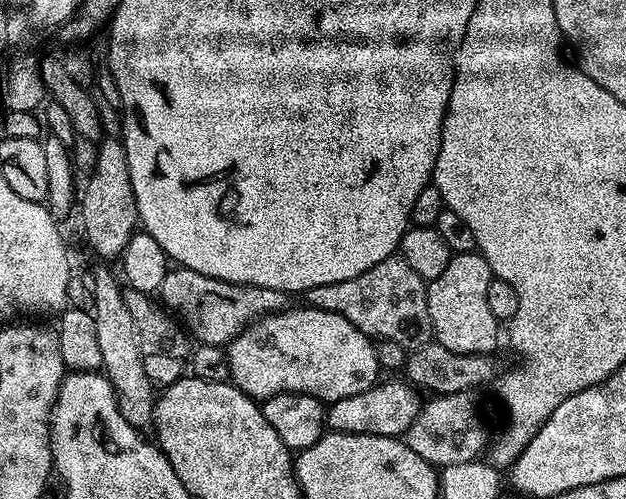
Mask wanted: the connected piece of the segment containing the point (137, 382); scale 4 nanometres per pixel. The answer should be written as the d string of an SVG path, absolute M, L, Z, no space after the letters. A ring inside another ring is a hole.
M98 269L94 273L92 312L96 323L96 340L100 342L101 372L105 373L112 383L120 407L120 415L128 419L133 429L146 431L154 423L156 385L150 381L147 372L144 371L144 359L141 358L136 325L133 323L127 304L124 303L123 286L115 274L114 277L106 269Z

